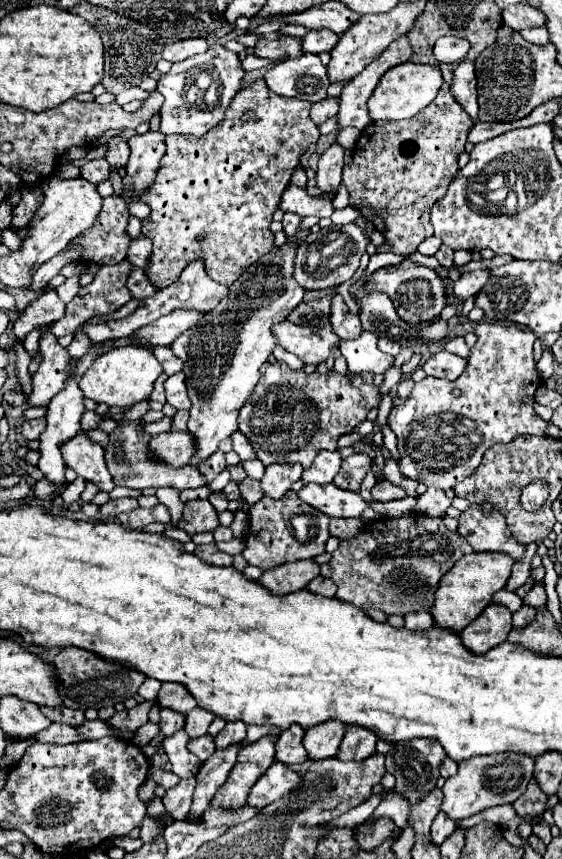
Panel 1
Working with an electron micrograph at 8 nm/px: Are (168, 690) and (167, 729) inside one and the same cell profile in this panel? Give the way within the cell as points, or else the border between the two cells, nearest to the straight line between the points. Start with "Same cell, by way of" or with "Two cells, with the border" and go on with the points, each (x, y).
Two cells, with the border (161, 707), (171, 708), (171, 710), (176, 710), (177, 712), (186, 715)

